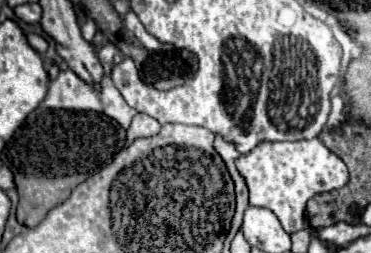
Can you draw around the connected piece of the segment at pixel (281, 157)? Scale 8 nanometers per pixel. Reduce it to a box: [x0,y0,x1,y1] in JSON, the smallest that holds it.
[236,138,348,234]

